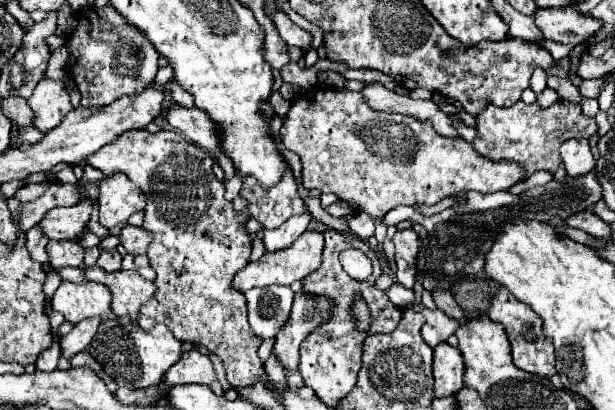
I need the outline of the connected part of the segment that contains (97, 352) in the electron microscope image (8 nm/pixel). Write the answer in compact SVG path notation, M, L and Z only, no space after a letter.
M104 320L96 332L96 336L92 338L90 346L88 346L90 356L104 368L106 374L110 374L118 386L128 386L128 388L148 388L154 384L162 382L164 370L168 370L182 354L182 342L174 338L174 334L168 330L168 326L156 324L152 326L152 330L142 330L138 324L120 324L118 320Z

